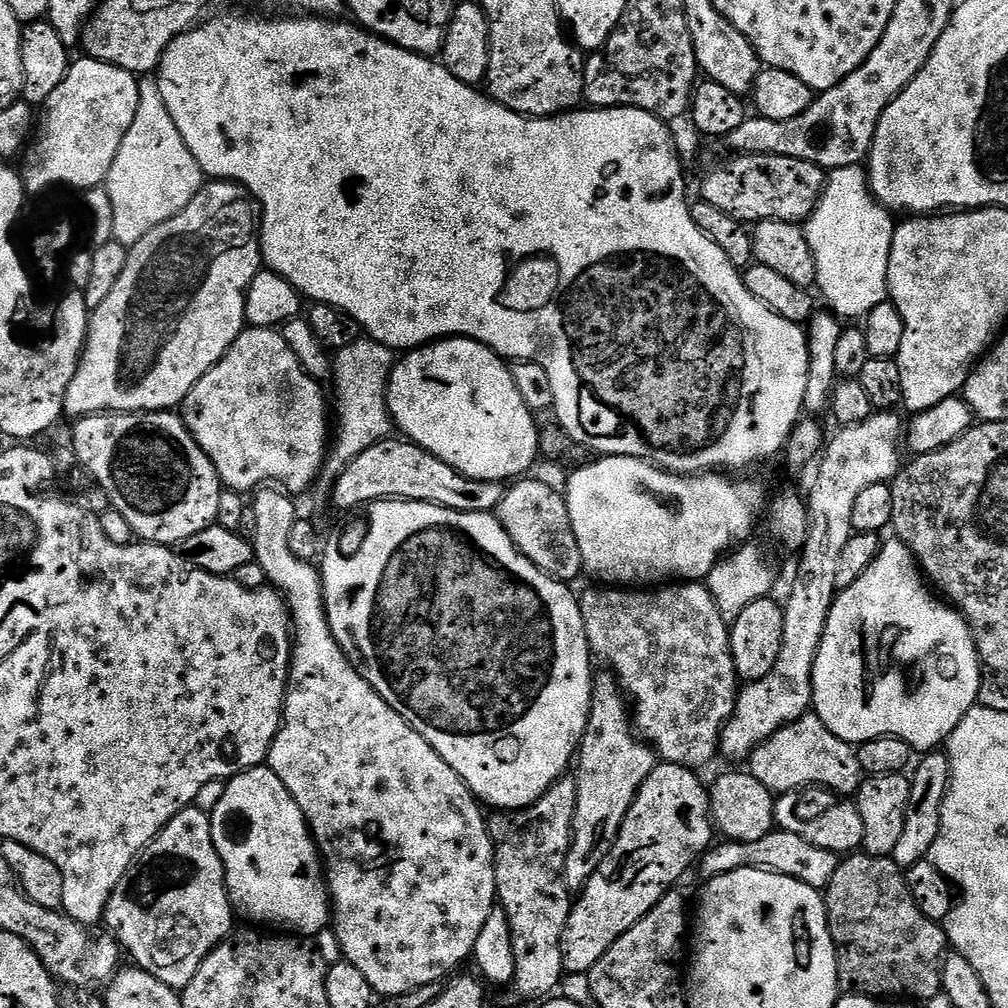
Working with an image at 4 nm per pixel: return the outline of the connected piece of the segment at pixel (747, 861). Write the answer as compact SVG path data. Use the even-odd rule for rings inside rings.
M773 830L770 834L766 834L766 838L758 838L758 842L729 840L717 843L700 857L698 869L700 868L704 878L711 878L743 868L764 868L768 872L777 872L806 882L806 886L811 888L824 890L827 889L830 878L834 878L834 870L838 870L840 861L841 857L837 853L822 850L822 846L814 846L814 842L806 842L806 838L798 834Z

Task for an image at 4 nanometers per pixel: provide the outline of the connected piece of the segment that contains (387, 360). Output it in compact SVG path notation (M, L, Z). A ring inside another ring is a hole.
M361 338L355 340L350 346L339 349L334 356L334 381L336 380L336 400L334 396L334 408L340 411L340 448L344 452L351 453L353 450L361 452L366 450L371 444L378 443L379 440L385 439L389 435L388 428L390 429L390 417L388 414L388 375L392 373L392 365L394 363L393 349L387 348L379 344L377 340L370 340Z

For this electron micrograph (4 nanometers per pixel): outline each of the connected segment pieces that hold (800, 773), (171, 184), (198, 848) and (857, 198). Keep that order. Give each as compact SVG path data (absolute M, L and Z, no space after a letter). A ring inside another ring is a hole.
M809 714L778 730L759 744L746 761L747 771L773 794L797 792L799 788L819 786L839 792L845 798L855 797L865 779L856 757L856 748L834 734L820 720Z
M148 74L140 80L140 97L138 98L138 114L134 114L134 122L130 122L130 130L126 130L126 138L122 138L122 146L118 146L118 154L114 158L114 166L110 166L110 174L106 187L110 194L110 206L114 206L114 230L112 238L125 246L138 243L154 226L174 218L190 202L206 183L203 170L198 166L194 154L182 142L182 134L178 134L178 126L174 126L174 118L170 118L170 110L166 110L166 102L162 102L162 90L159 79Z
M195 806L183 808L153 840L142 849L136 862L114 886L110 900L106 902L103 923L115 936L125 953L132 955L131 963L166 982L166 986L182 990L190 986L198 966L217 945L227 940L232 928L234 909L228 898L228 886L224 883L224 863L214 846L211 815Z
M861 165L842 166L827 173L824 193L803 230L814 254L815 287L820 288L829 304L825 305L835 315L856 322L889 299L890 246L896 226L893 213L872 195L867 171Z

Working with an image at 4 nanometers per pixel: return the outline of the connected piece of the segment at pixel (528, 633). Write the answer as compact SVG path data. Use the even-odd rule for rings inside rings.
M384 500L384 508L376 508L376 517L372 519L372 536L368 536L364 552L360 552L356 560L345 562L340 560L336 544L325 543L323 564L324 606L340 649L351 653L352 644L356 647L355 663L362 669L370 686L374 686L378 695L394 711L402 714L404 721L418 730L418 734L422 734L430 746L434 746L437 754L463 778L481 805L492 810L528 808L569 771L586 730L594 679L594 657L586 638L580 601L577 593L572 593L565 581L554 579L521 554L493 513L459 512L413 500Z

